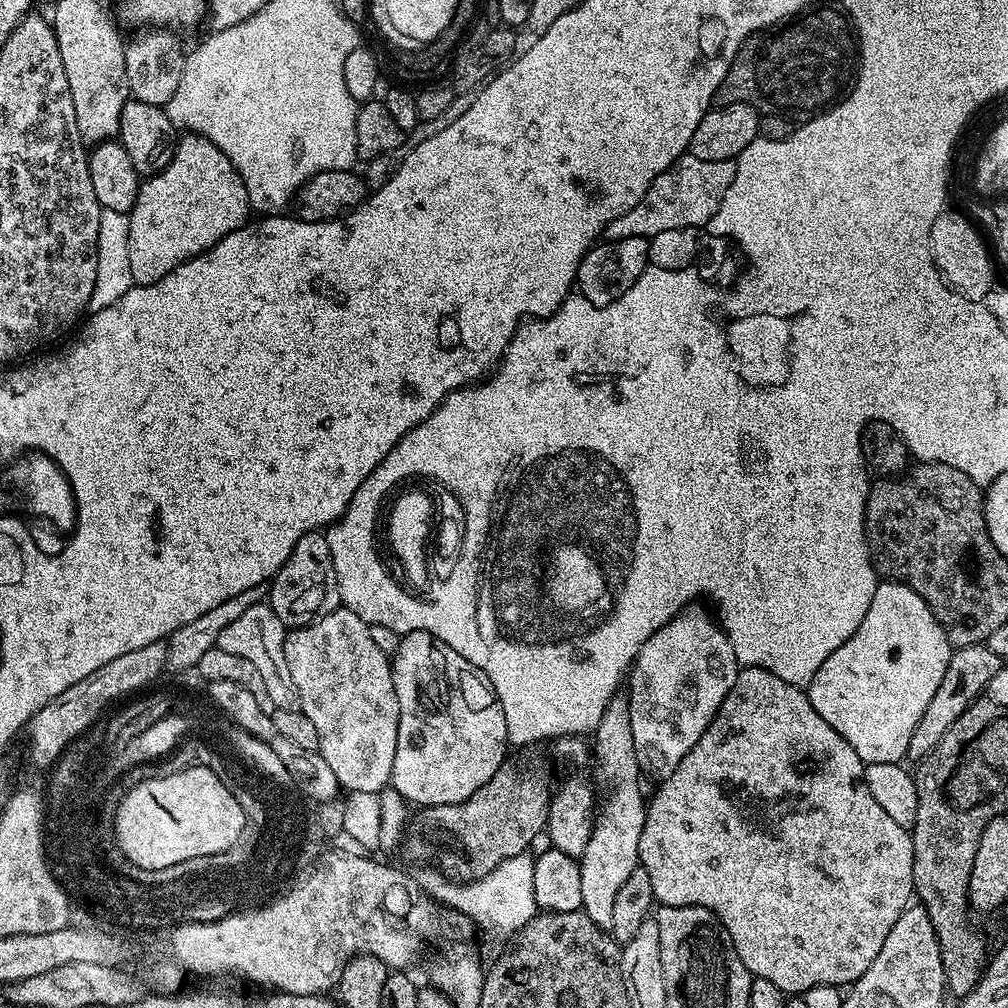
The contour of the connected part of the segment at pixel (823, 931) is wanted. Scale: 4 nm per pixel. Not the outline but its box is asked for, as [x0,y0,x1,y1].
[638,667,914,994]

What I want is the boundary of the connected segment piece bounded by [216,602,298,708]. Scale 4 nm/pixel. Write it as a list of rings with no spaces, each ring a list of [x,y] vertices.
[[[261,602],[250,606],[246,614],[230,622],[230,626],[218,634],[216,643],[216,647],[226,650],[226,654],[238,654],[238,658],[246,658],[246,662],[254,665],[254,670],[258,670],[262,683],[266,685],[266,694],[270,694],[270,702],[274,702],[276,708],[294,708],[298,704],[294,678],[290,678],[290,666],[286,666],[285,635],[286,626],[278,614],[274,614],[267,602]]]

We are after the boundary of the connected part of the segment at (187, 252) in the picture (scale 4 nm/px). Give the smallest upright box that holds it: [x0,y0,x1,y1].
[129,135,250,285]

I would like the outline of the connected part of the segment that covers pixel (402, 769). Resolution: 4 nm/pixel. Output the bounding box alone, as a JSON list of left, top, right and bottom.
[390,630,510,808]

